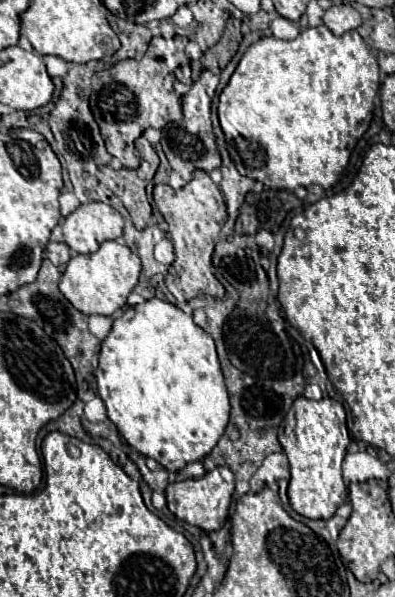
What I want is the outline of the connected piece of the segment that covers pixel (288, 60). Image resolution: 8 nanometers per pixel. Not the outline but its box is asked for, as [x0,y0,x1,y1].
[217,26,379,190]

